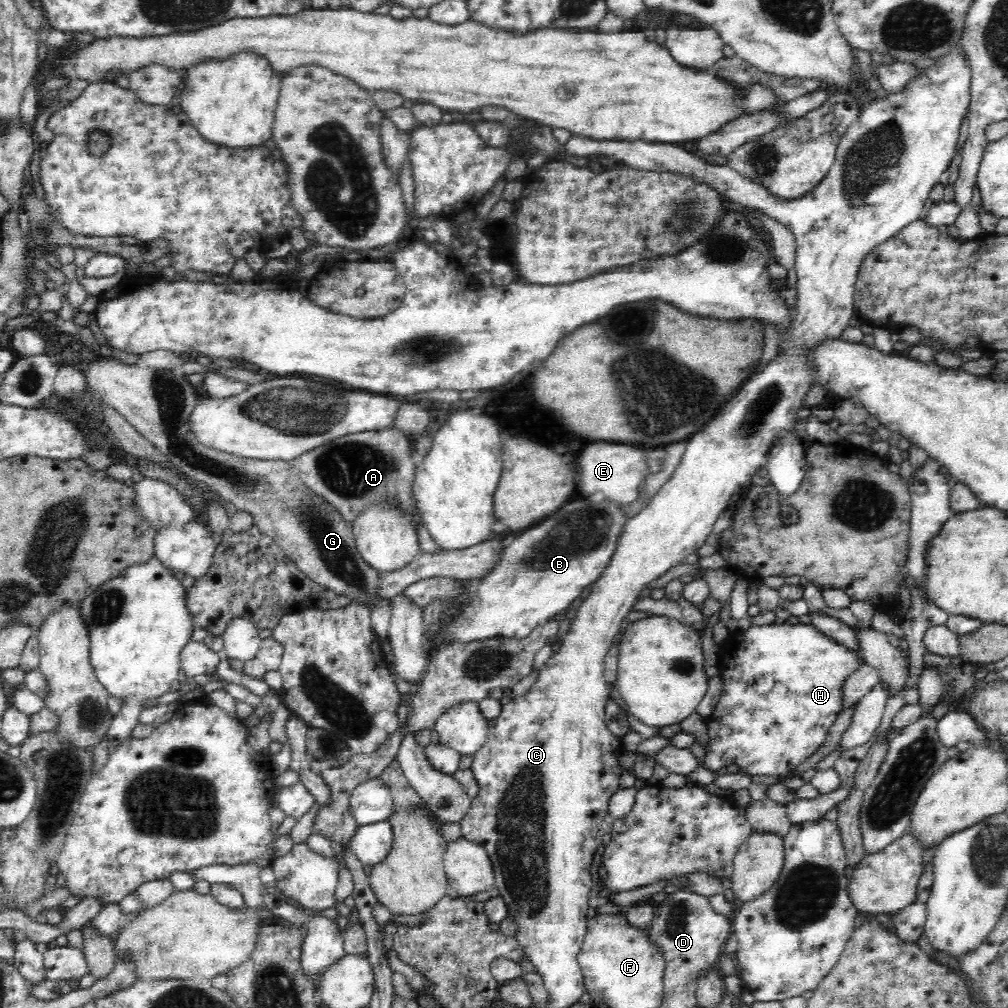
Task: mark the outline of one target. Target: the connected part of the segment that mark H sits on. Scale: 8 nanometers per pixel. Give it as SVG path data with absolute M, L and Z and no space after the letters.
M771 623L762 626L752 625L748 630L730 632L725 640L721 643L720 649L720 662L721 662L721 679L722 689L719 702L716 704L713 712L705 719L707 726L707 733L710 740L705 748L704 761L700 764L703 767L717 773L724 766L731 764L738 764L740 772L744 775L753 776L772 776L772 777L785 777L791 775L800 764L805 762L808 757L811 757L820 745L826 740L828 730L832 726L836 716L843 710L841 702L842 698L842 685L844 679L848 675L857 674L862 672L862 663L859 662L857 655L849 651L846 647L836 644L834 640L829 639L828 636L822 634L815 626L811 624L797 623L789 625L787 623Z

